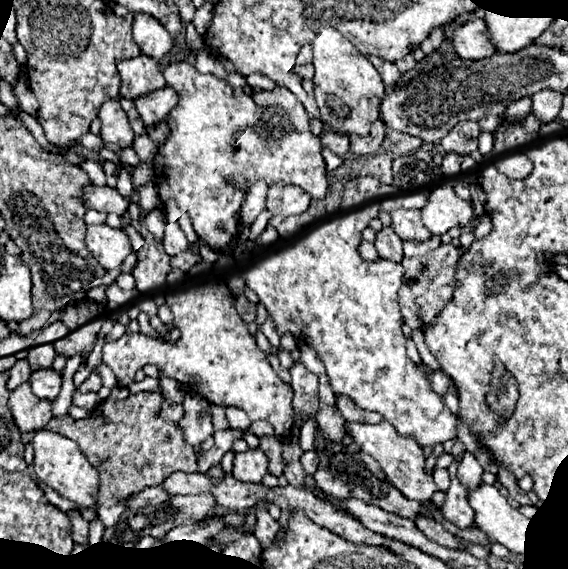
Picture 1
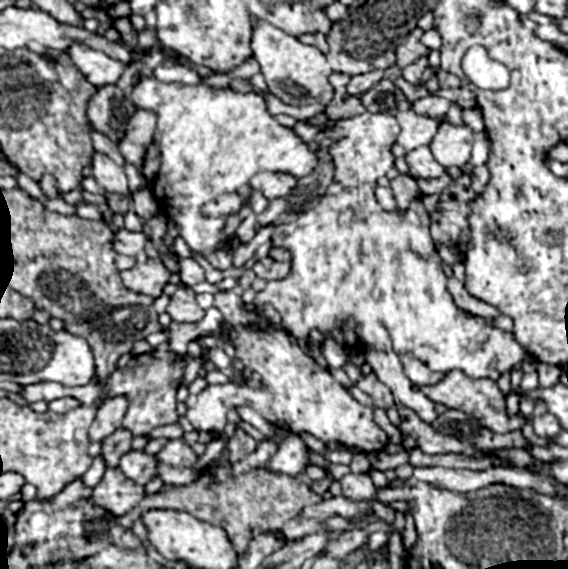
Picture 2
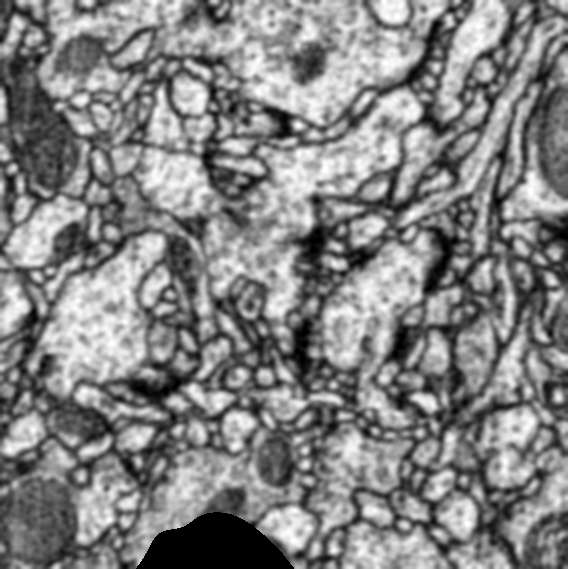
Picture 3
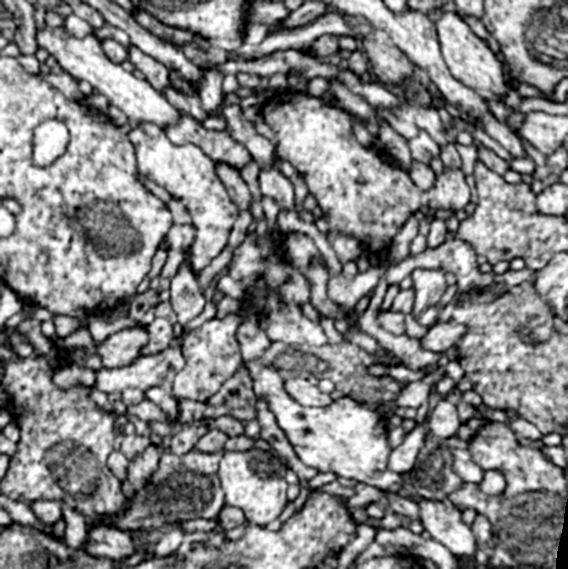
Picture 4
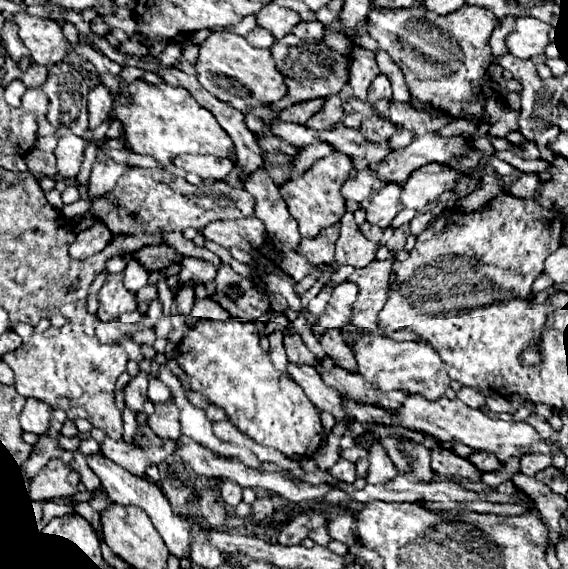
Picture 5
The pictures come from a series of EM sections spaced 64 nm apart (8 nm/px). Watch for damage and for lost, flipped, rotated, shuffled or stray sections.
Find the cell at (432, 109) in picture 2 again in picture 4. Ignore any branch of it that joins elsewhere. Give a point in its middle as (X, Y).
(134, 395)

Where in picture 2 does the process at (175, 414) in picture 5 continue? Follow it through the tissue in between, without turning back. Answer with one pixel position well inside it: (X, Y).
(264, 500)

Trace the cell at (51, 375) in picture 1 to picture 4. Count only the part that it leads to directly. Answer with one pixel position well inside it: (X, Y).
(417, 36)

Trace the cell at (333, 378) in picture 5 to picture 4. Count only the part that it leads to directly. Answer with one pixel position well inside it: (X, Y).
(218, 145)

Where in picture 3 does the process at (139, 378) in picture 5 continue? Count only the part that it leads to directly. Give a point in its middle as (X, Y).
(360, 327)

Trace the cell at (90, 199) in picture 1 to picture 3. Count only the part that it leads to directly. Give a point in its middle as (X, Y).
(196, 432)

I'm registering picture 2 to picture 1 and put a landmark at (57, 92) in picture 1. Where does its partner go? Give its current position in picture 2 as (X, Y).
(35, 154)

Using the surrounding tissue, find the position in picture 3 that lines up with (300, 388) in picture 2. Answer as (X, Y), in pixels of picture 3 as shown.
(368, 308)

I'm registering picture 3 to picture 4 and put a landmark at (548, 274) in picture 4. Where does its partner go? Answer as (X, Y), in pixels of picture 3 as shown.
(292, 515)

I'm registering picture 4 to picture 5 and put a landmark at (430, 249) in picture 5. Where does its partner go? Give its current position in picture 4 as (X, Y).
(120, 278)

